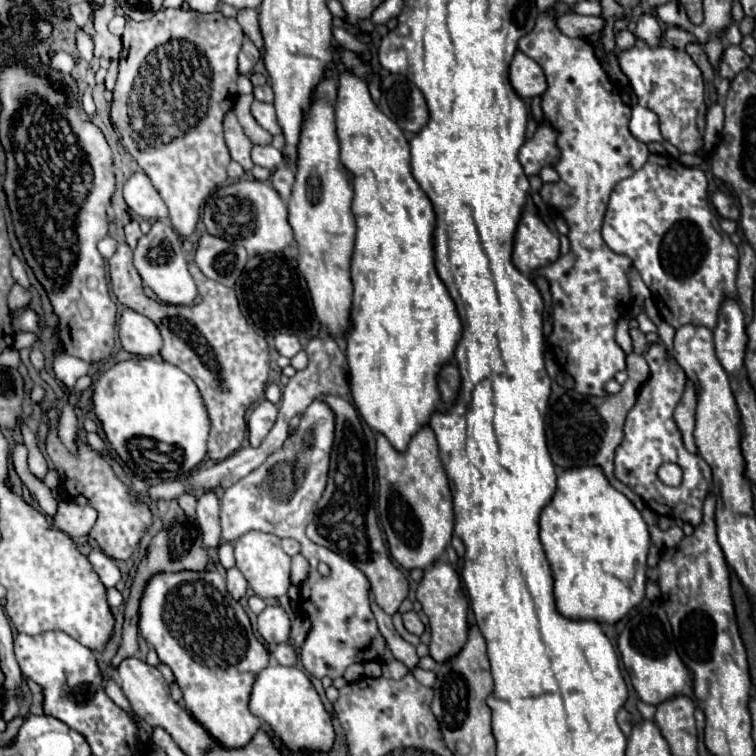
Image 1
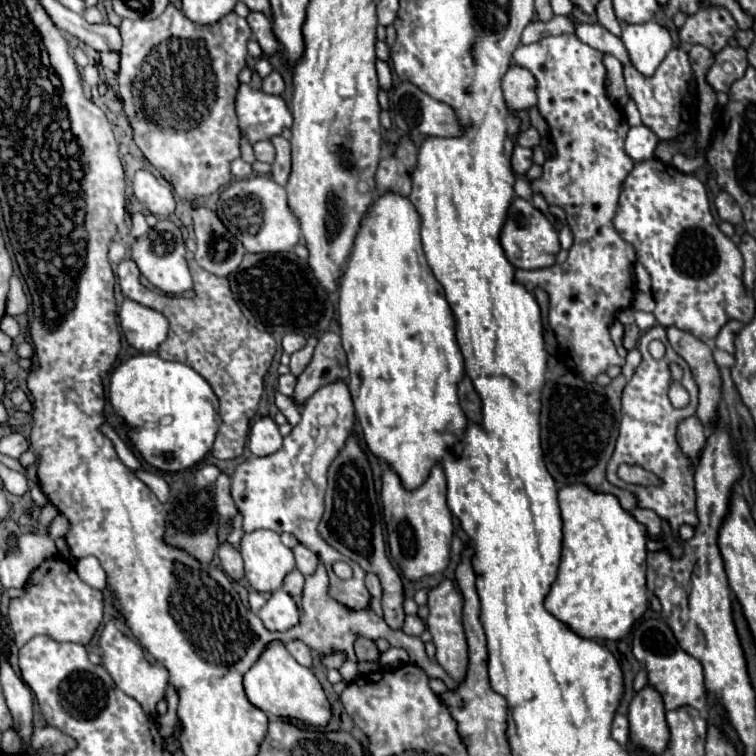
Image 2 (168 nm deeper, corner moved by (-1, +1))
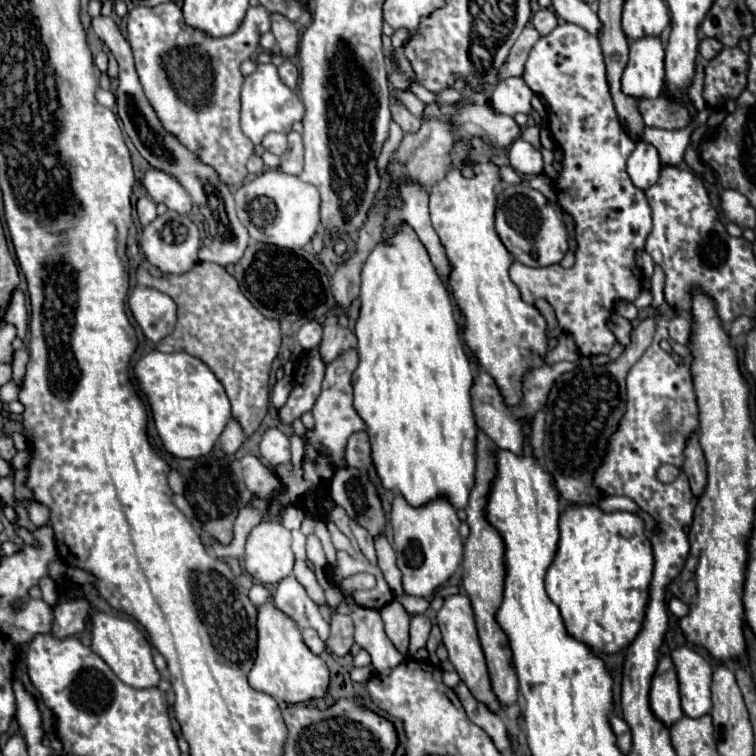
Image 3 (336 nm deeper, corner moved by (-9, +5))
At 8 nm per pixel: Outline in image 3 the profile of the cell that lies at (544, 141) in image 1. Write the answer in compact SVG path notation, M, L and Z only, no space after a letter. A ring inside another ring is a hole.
M516 139L510 147L510 165L516 173L522 175L540 175L542 173L542 153L524 139Z

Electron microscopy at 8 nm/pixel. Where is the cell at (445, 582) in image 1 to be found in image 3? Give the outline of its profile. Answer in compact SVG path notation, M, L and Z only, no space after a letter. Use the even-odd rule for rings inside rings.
M450 595L450 597L446 597L442 609L438 611L438 627L442 631L444 645L446 645L448 655L450 655L450 663L454 665L454 669L458 671L460 679L466 683L470 693L480 703L484 703L490 711L500 713L502 711L502 703L498 701L498 697L496 697L496 693L492 691L492 685L490 685L490 675L488 675L488 669L486 669L486 659L484 659L484 653L482 653L480 641L478 641L478 631L476 631L470 599L466 595Z

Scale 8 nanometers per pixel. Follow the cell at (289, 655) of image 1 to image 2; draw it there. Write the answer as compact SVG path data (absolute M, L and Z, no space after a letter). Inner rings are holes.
M290 641L286 643L286 649L300 665L306 665L306 667L312 665L312 651L302 641Z

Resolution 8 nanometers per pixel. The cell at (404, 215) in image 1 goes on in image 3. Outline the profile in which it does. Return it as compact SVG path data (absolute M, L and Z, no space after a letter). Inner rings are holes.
M400 227L392 239L378 243L368 255L362 267L360 303L360 319L356 321L360 363L352 375L354 409L366 423L376 475L384 489L400 493L412 507L444 497L454 509L464 509L476 471L478 427L470 397L474 373L458 335L450 293L410 227Z

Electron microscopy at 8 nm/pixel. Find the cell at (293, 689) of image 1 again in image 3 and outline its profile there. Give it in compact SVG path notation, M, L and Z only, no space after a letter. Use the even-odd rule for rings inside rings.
M266 601L258 607L256 615L256 629L258 629L258 655L254 661L254 667L248 673L248 683L262 691L272 695L274 699L280 699L284 703L304 703L316 697L324 697L328 691L330 673L322 657L314 655L304 639L302 631L296 627L296 623L282 613L274 601Z

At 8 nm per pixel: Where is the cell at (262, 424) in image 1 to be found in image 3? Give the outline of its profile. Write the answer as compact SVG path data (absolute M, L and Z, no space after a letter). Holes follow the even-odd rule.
M268 429L260 443L260 453L270 467L290 461L290 441L280 429Z

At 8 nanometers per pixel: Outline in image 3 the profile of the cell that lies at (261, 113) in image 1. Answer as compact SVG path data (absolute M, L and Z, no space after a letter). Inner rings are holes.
M260 63L258 69L244 79L242 85L242 131L246 137L250 137L252 143L262 143L264 135L270 131L292 131L292 123L302 121L304 117L304 105L296 97L294 91L290 91L278 77L276 65L272 63Z

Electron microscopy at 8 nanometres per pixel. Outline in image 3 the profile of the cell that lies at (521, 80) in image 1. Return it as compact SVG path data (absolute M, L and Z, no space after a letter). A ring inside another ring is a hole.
M522 77L504 79L496 85L490 97L490 107L502 115L516 115L516 113L530 113L532 105L532 89L524 83Z

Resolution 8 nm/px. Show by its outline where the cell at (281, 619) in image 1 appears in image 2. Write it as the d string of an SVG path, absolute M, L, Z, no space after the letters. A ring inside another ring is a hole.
M282 589L272 593L266 605L258 611L258 617L268 631L286 631L298 623L298 615L300 613L298 607L294 607L294 599Z

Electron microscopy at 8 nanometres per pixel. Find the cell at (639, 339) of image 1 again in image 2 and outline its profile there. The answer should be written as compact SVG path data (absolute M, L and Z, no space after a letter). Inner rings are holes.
M636 323L628 325L628 327L626 327L626 333L624 333L624 347L626 347L628 351L634 349L636 343L638 343L638 337L640 337L640 329L638 329L638 325L636 325Z

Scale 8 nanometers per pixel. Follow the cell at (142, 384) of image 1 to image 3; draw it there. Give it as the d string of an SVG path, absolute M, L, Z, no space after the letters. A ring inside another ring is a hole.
M156 349L136 363L134 373L150 399L154 425L166 451L184 459L194 459L212 451L230 421L230 403L216 375L188 353L160 353Z

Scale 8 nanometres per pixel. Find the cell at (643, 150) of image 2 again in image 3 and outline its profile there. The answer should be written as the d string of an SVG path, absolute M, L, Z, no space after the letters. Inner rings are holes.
M640 141L636 143L634 153L628 157L628 165L626 165L626 173L630 177L630 181L638 187L638 189L648 189L652 187L658 177L660 177L660 159L658 159L658 151Z

